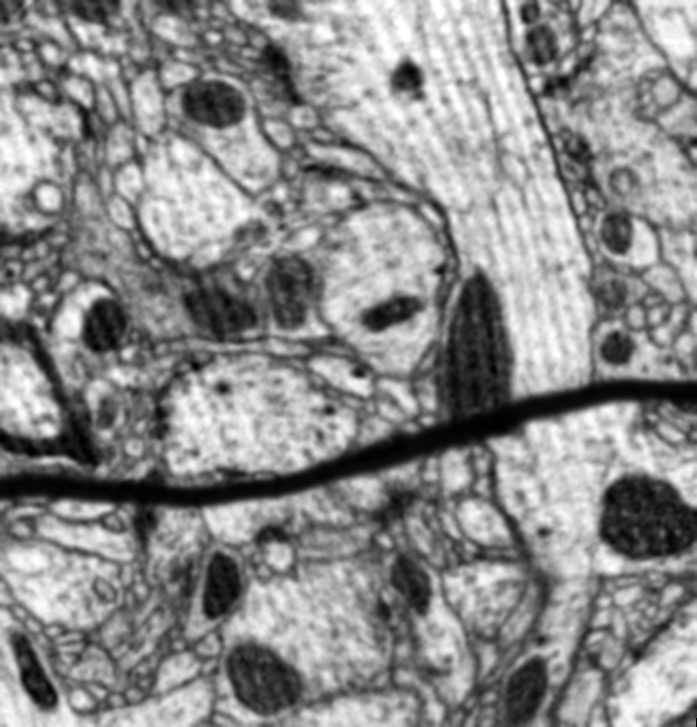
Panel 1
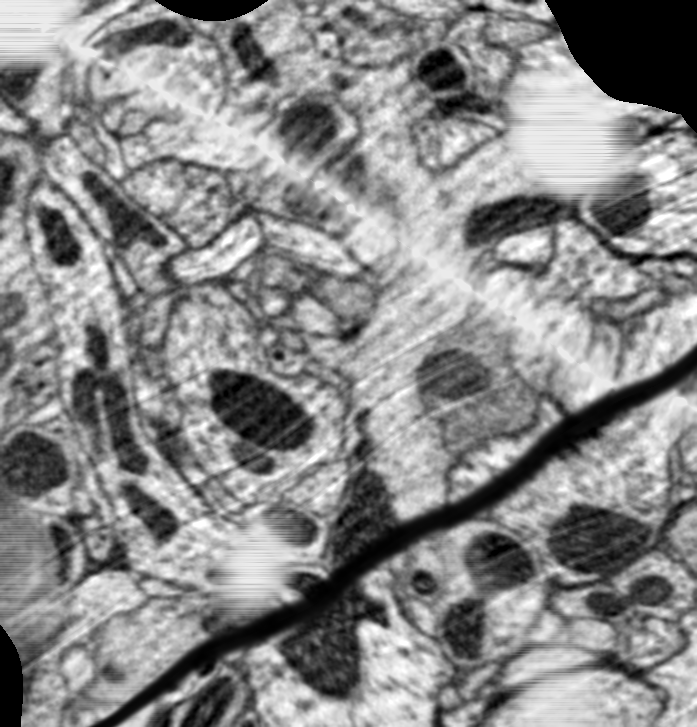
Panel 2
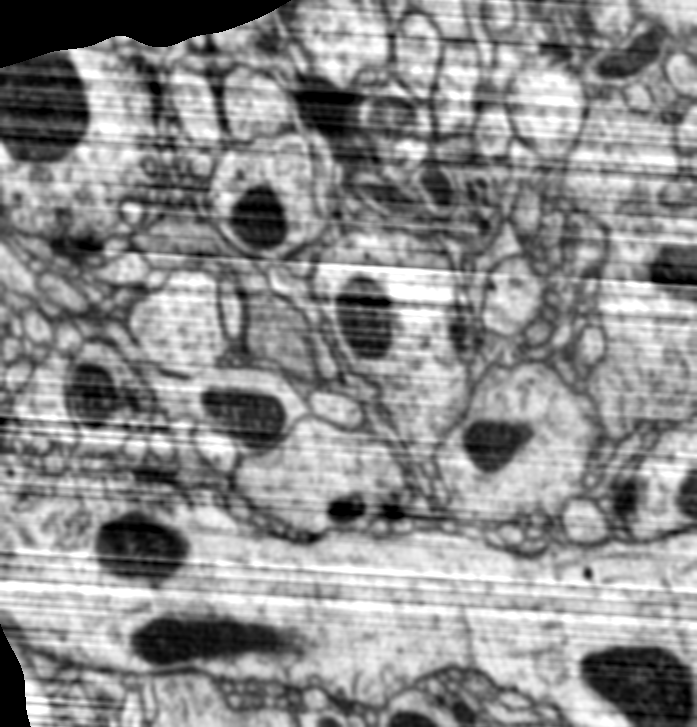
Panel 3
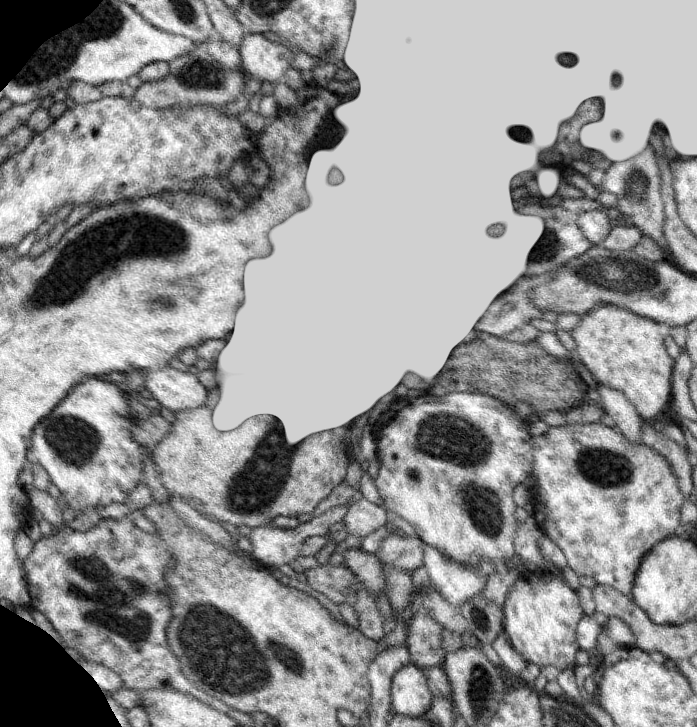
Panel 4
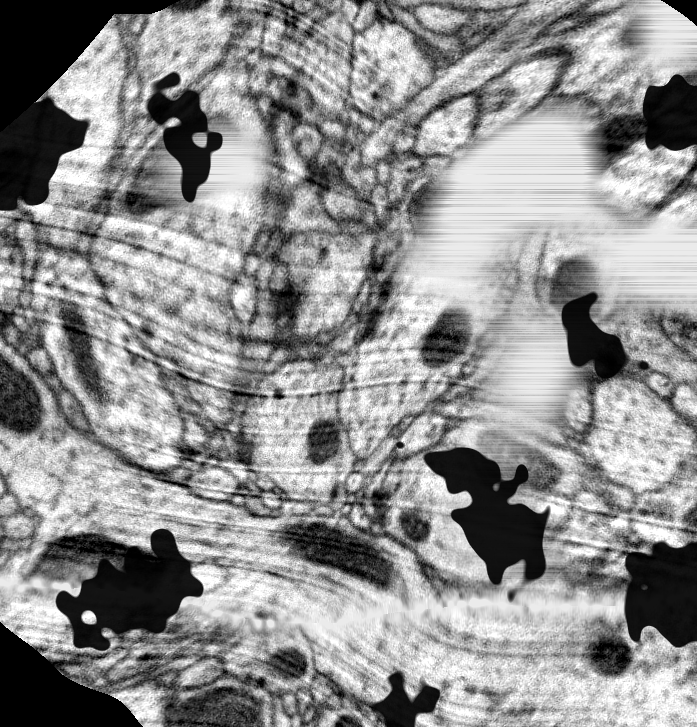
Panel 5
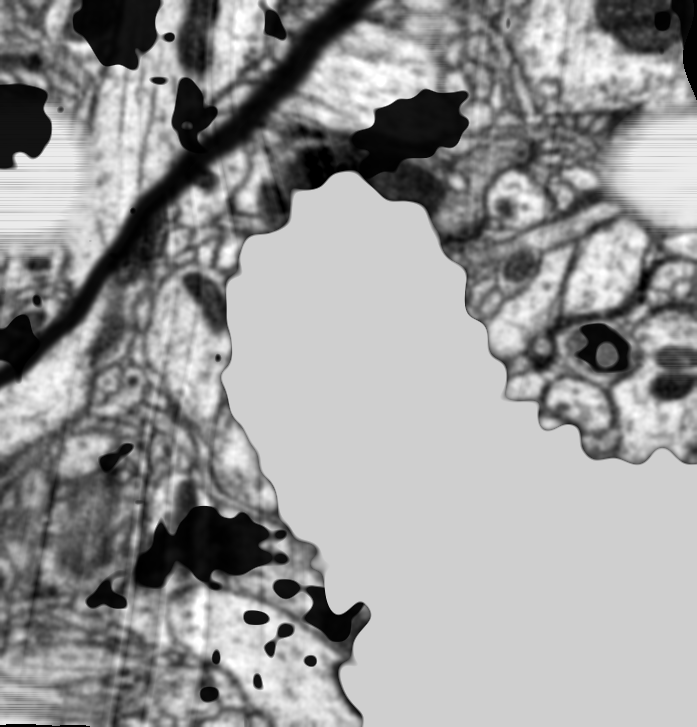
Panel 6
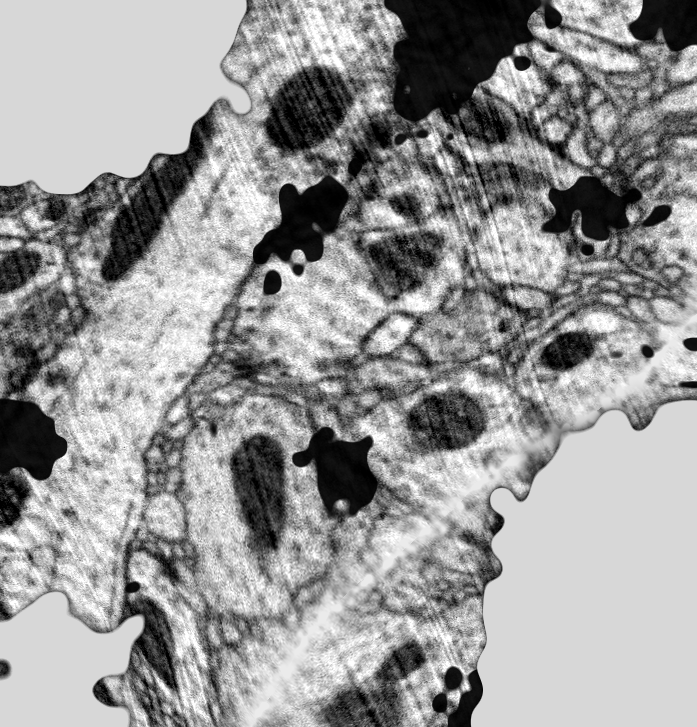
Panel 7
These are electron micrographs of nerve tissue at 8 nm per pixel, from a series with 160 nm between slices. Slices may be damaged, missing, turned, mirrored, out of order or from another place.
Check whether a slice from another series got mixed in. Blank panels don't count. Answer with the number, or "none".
2

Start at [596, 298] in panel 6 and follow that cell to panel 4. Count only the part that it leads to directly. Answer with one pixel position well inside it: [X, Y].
[669, 581]

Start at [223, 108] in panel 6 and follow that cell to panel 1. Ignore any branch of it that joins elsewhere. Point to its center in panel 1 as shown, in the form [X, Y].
[341, 157]

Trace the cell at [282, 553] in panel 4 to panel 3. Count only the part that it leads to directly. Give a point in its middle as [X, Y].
[589, 347]

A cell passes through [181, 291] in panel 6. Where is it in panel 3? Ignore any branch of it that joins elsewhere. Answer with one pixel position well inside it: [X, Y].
[524, 448]

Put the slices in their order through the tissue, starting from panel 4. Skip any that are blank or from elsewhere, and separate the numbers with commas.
4, 7, 3, 5, 1, 6

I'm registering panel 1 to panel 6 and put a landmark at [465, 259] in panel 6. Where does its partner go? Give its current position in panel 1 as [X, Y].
[155, 372]

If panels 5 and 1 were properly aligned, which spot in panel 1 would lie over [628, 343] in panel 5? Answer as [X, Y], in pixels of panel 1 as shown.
[101, 252]

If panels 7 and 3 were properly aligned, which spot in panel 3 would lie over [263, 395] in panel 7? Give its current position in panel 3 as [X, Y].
[436, 467]

